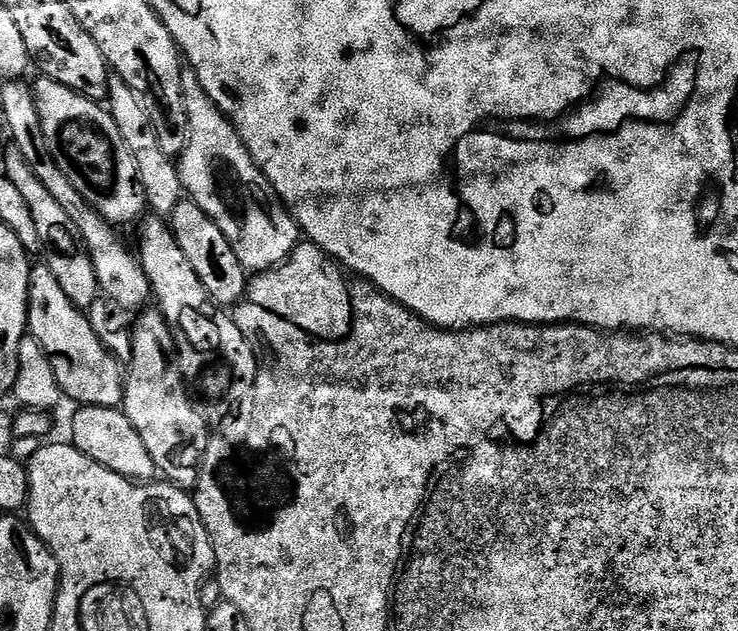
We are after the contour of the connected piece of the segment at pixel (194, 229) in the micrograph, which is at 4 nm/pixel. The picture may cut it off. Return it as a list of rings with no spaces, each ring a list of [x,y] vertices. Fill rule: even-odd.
[[[190,198],[181,199],[170,217],[170,227],[174,238],[178,238],[178,246],[182,246],[182,254],[194,266],[194,274],[202,278],[202,286],[210,294],[210,298],[221,306],[235,306],[245,299],[248,291],[249,277],[238,262],[238,254],[230,246],[226,234],[218,230],[218,226]]]

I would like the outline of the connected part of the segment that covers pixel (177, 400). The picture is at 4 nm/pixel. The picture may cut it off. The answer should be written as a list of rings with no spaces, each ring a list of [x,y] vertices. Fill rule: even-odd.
[[[152,306],[135,317],[130,328],[132,360],[126,365],[122,410],[130,418],[134,430],[142,434],[150,458],[177,486],[195,485],[210,439],[205,413],[198,410],[178,367],[176,340],[160,309]]]

